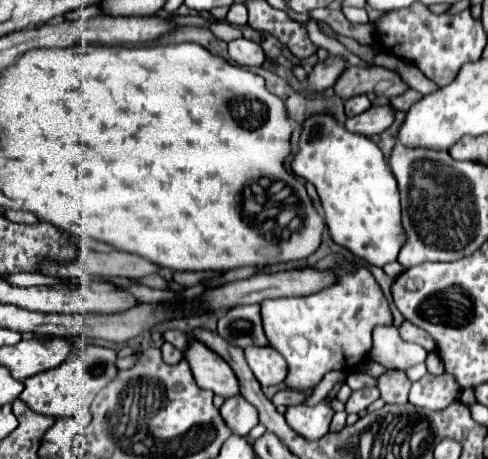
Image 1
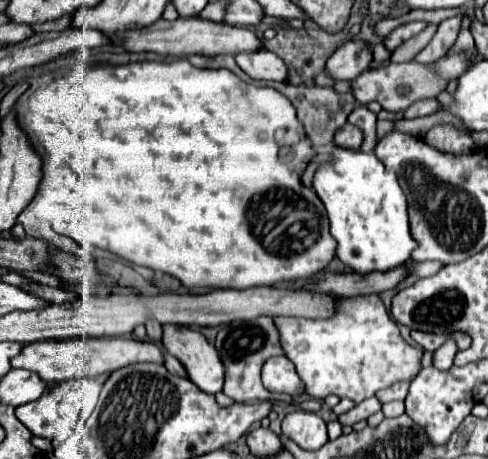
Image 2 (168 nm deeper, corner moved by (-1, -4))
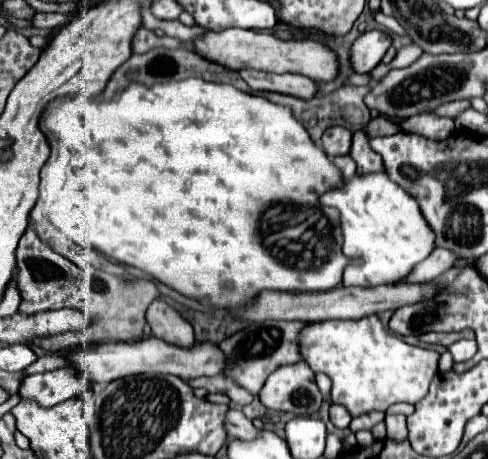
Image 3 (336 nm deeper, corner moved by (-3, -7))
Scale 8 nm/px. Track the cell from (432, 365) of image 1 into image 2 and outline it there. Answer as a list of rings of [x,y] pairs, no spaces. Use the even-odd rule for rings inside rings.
[[[448,340],[446,344],[442,344],[436,352],[434,352],[434,360],[432,364],[438,368],[438,370],[448,370],[452,366],[452,360],[454,360],[454,354],[458,352],[456,344],[452,340]]]

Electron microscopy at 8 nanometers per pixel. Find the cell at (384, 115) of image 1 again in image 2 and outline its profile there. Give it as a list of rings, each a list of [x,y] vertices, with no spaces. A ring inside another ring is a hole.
[[[344,124],[344,128],[340,128],[334,136],[334,144],[342,146],[342,148],[352,148],[352,150],[360,148],[362,140],[364,140],[364,136],[362,136],[360,128],[354,128],[352,124]]]

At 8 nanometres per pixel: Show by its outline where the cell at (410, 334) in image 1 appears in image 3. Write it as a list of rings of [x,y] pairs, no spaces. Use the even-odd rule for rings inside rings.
[[[460,331],[460,333],[424,333],[424,335],[420,335],[420,341],[430,343],[430,345],[444,345],[444,347],[448,347],[448,345],[452,345],[452,343],[464,339],[464,337],[472,339],[472,331]]]

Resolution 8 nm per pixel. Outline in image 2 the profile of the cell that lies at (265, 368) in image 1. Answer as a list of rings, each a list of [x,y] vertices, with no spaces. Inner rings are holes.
[[[276,356],[266,360],[262,366],[262,384],[270,392],[284,392],[284,394],[302,394],[302,380],[298,378],[294,364],[286,356]]]

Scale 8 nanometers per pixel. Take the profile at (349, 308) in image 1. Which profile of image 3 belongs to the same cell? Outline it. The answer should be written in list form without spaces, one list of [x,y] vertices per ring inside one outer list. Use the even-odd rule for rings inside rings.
[[[376,315],[362,317],[356,321],[320,321],[306,327],[300,335],[302,355],[314,373],[326,373],[332,379],[332,403],[348,409],[352,417],[360,417],[370,411],[386,411],[390,405],[406,401],[418,403],[428,393],[432,377],[438,373],[440,353],[432,349],[412,347],[404,343],[398,335],[384,329]]]

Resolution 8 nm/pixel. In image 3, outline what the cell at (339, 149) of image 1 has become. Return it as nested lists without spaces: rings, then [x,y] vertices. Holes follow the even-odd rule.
[[[386,173],[354,175],[344,187],[324,193],[320,203],[340,211],[344,233],[342,251],[346,257],[360,261],[360,265],[346,265],[342,285],[376,287],[382,283],[398,283],[412,273],[416,263],[434,251],[436,235],[432,235],[416,199],[392,183]]]

